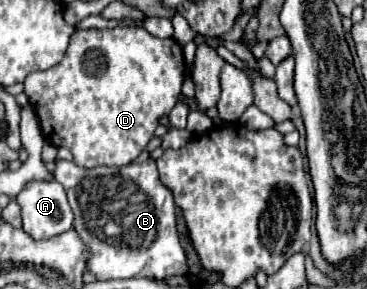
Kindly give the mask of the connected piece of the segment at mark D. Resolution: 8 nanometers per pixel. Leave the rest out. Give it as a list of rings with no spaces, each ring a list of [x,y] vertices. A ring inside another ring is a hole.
[[[117,26],[103,30],[75,30],[69,48],[59,66],[29,74],[25,80],[25,94],[35,108],[41,132],[53,146],[65,146],[73,152],[77,166],[125,166],[133,162],[159,126],[159,116],[169,114],[177,104],[181,84],[185,78],[183,50],[173,40],[151,36],[141,26]]]

